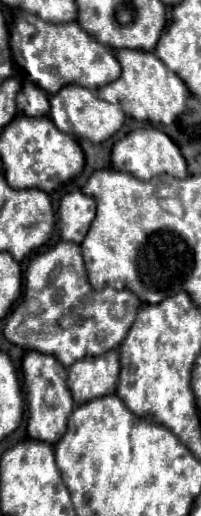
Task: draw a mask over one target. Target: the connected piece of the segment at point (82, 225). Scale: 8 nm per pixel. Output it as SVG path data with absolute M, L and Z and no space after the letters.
M68 192L60 200L58 208L58 228L62 240L72 240L80 244L90 230L96 216L96 202L84 192Z

